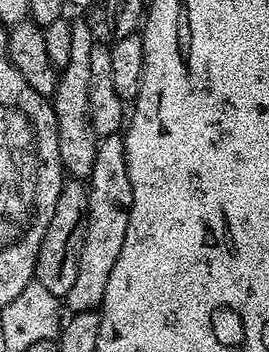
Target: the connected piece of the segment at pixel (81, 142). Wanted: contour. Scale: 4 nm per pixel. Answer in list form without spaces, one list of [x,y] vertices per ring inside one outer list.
[[[75,19],[71,28],[70,57],[61,67],[59,84],[52,95],[53,121],[58,128],[58,144],[54,150],[57,161],[67,175],[73,179],[84,180],[92,172],[98,136],[88,121],[90,53],[92,53],[96,39],[88,23]]]

